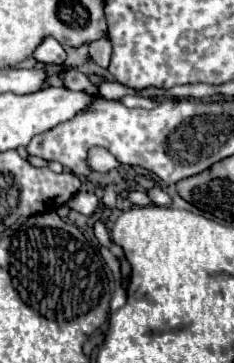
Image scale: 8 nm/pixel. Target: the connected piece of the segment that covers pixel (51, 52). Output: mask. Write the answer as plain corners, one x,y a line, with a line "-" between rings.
44,38
42,44
34,50
34,58
42,64
56,64
56,66
62,66
64,60
66,60
66,52
64,52
64,46
54,40
54,38

